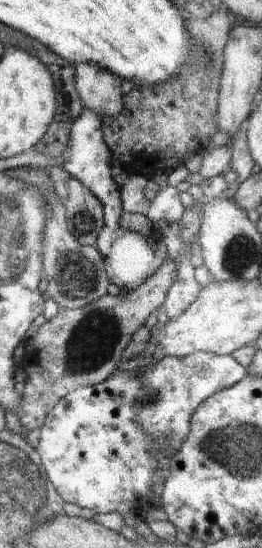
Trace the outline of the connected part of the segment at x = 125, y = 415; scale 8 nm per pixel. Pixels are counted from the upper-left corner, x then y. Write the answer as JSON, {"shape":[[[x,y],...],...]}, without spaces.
{"shape":[[[150,368],[139,372],[114,371],[108,379],[98,385],[80,387],[67,393],[46,414],[40,428],[39,443],[35,447],[48,480],[56,488],[62,501],[88,507],[94,513],[118,511],[122,516],[133,511],[151,493],[151,478],[155,484],[160,471],[159,464],[165,456],[159,453],[154,437],[150,437],[136,423],[136,393],[142,387],[142,378]]]}

